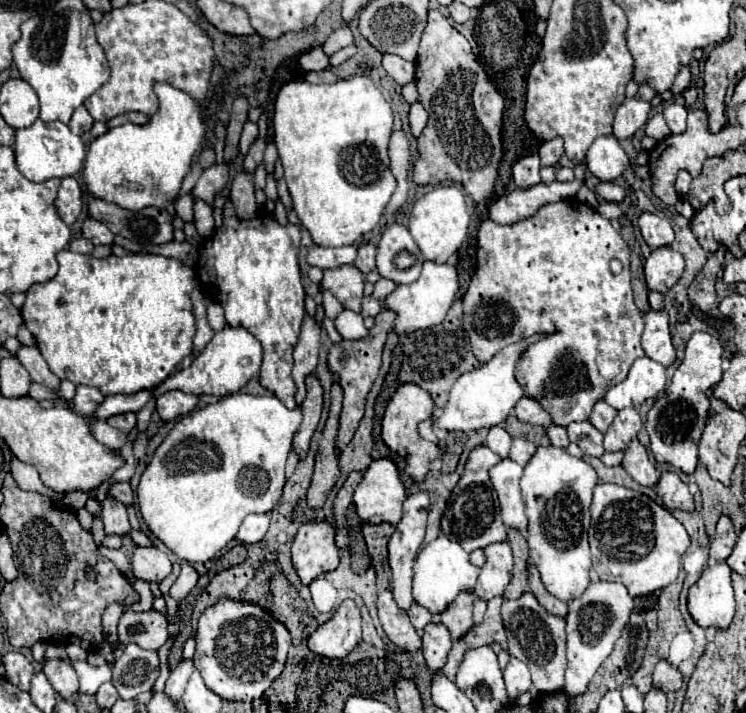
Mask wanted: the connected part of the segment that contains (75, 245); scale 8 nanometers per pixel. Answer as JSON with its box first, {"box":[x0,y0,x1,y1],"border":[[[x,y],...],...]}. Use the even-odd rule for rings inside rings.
{"box":[68,237,94,255],"border":[[[80,237],[80,239],[72,239],[72,241],[70,241],[70,245],[68,245],[68,249],[70,249],[70,251],[74,251],[74,253],[90,255],[90,253],[92,253],[92,249],[94,249],[94,245],[92,245],[88,239]]]}

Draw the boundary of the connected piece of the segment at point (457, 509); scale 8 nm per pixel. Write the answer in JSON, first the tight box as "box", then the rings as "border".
{"box":[442,445,506,551],"border":[[[478,445],[470,451],[464,475],[460,477],[458,485],[454,487],[450,495],[450,503],[444,511],[442,517],[442,533],[448,539],[454,539],[456,543],[462,545],[464,551],[474,551],[478,547],[486,547],[496,541],[506,541],[506,525],[502,523],[500,517],[500,505],[496,491],[492,489],[492,483],[488,479],[488,469],[494,467],[502,457],[490,451],[486,445]]]}

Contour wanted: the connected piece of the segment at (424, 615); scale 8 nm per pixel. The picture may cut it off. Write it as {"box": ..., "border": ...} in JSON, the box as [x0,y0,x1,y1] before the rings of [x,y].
{"box":[408,601,432,631],"border":[[[416,601],[410,605],[410,609],[408,609],[408,617],[410,617],[410,621],[412,621],[412,625],[420,631],[420,629],[424,629],[430,621],[432,621],[432,613],[430,611],[426,611],[426,607],[422,607],[422,605],[418,605]]]}

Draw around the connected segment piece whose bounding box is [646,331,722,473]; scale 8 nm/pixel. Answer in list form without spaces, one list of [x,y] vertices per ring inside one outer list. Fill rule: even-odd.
[[[696,331],[686,343],[686,355],[674,371],[670,387],[660,395],[648,411],[646,431],[650,437],[650,451],[658,463],[670,463],[684,473],[694,473],[698,463],[698,443],[708,419],[710,401],[706,391],[722,379],[722,345],[716,337]]]

